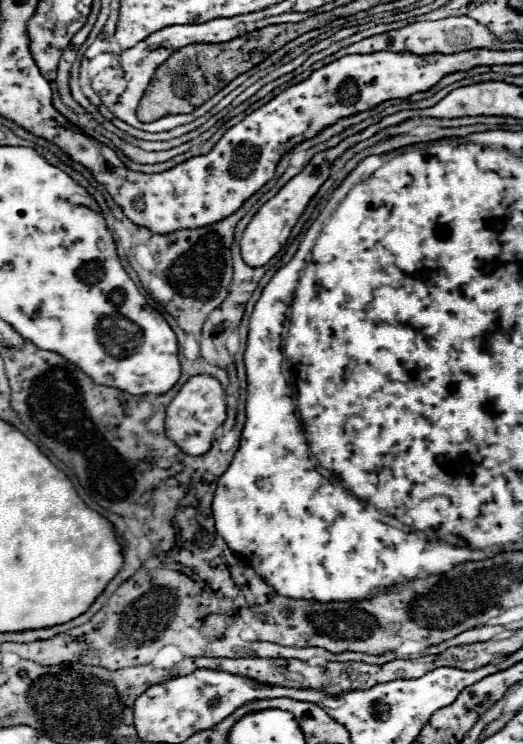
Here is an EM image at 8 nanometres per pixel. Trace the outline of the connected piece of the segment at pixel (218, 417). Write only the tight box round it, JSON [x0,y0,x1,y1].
[165,375,225,455]

